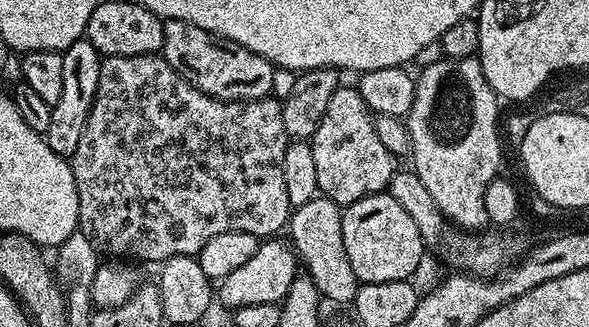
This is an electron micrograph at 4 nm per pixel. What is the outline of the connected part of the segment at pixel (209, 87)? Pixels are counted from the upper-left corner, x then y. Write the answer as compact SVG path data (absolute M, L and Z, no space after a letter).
M164 21L161 56L193 87L218 101L256 101L272 96L276 66L269 59L184 21Z

